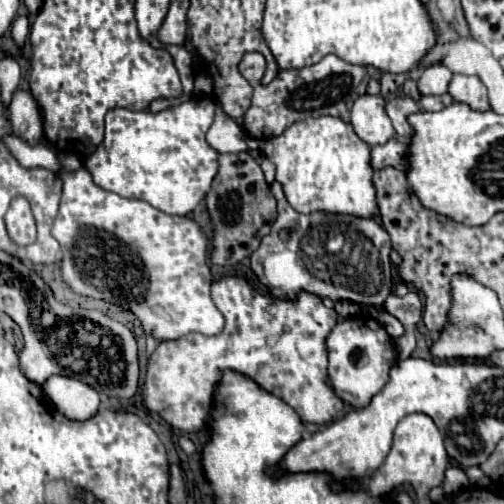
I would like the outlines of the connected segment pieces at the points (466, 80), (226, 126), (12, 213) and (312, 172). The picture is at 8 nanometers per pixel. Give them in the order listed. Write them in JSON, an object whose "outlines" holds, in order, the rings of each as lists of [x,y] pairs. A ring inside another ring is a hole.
{"outlines":[[[[454,75],[448,87],[448,93],[454,97],[454,101],[466,103],[474,111],[490,109],[486,87],[476,75]]],[[[216,103],[216,113],[214,113],[214,123],[210,131],[206,133],[206,141],[218,151],[218,153],[238,153],[238,151],[248,151],[244,139],[242,139],[242,129],[240,125],[228,117],[222,109],[220,103]]],[[[22,197],[14,199],[14,203],[10,205],[10,211],[6,213],[6,225],[8,225],[10,237],[16,243],[22,243],[22,245],[34,243],[36,225],[34,225],[34,217],[32,217],[32,211],[26,199]]],[[[312,117],[296,121],[282,135],[262,139],[260,153],[276,165],[276,181],[282,183],[288,203],[298,213],[328,211],[358,217],[374,217],[378,213],[372,187],[374,171],[368,163],[370,147],[342,119]]]]}

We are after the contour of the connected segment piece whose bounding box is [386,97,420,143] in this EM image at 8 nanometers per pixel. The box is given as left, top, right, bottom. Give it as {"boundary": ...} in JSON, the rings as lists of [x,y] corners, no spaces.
{"boundary":[[[394,97],[394,99],[390,99],[386,103],[386,113],[388,113],[388,117],[390,117],[390,121],[392,121],[392,125],[394,125],[396,133],[398,133],[398,139],[402,139],[404,143],[412,135],[412,129],[408,125],[406,117],[410,113],[418,113],[418,111],[420,109],[418,109],[418,105],[416,105],[416,101],[412,97]]]}

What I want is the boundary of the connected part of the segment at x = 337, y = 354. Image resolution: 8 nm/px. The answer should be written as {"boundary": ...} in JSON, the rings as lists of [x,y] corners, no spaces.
{"boundary":[[[370,315],[348,317],[334,327],[326,339],[328,349],[328,379],[334,393],[352,407],[366,407],[370,399],[388,383],[388,373],[392,367],[386,343],[394,343],[386,333],[384,325]]]}

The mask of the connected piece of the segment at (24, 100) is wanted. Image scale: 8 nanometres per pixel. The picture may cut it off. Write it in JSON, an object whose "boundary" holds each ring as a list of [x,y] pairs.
{"boundary":[[[18,89],[8,105],[8,117],[14,135],[28,143],[38,143],[42,139],[42,111],[38,101],[30,91]]]}

